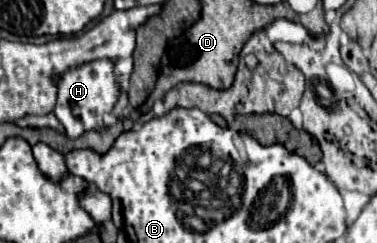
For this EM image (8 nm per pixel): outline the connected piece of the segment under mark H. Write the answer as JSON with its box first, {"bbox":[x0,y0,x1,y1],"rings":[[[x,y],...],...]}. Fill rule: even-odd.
{"bbox":[54,58,122,138],"rings":[[[102,58],[102,60],[94,60],[94,62],[86,62],[82,66],[70,68],[64,74],[54,78],[54,84],[58,88],[54,114],[70,138],[80,138],[84,132],[104,128],[102,116],[112,112],[114,104],[120,98],[120,90],[122,90],[114,68],[116,68],[114,60]]]}

